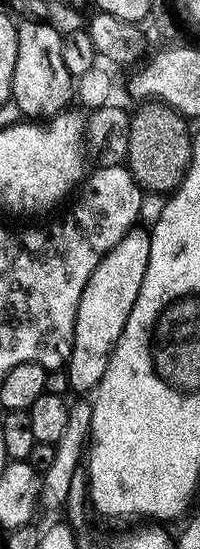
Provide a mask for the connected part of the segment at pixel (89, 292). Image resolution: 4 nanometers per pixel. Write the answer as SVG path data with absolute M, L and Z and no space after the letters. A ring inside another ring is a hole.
M133 230L94 270L90 282L86 282L86 294L78 306L76 323L76 345L72 348L72 359L68 362L66 375L72 379L72 388L76 392L95 393L96 387L106 374L106 366L112 357L112 351L130 322L134 302L142 294L142 282L146 282L146 270L150 266L152 237L147 231Z

